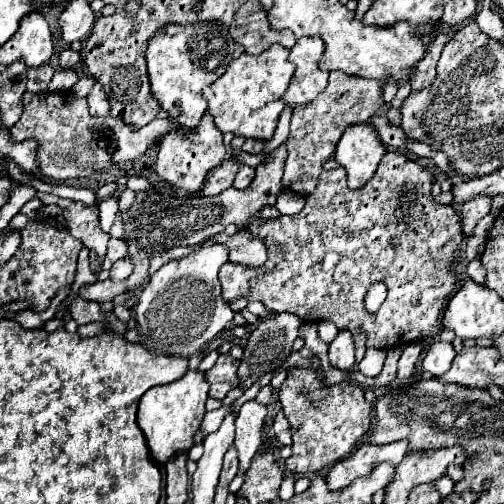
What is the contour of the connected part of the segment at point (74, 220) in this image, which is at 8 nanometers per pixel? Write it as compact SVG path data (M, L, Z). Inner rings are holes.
M72 202L70 206L64 208L64 220L70 234L82 240L86 248L94 250L98 262L102 262L106 256L106 244L110 236L100 228L98 204L88 206L84 202Z

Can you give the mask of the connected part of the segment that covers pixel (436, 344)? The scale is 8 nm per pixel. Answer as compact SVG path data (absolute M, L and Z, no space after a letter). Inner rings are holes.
M434 340L428 348L428 352L422 358L422 368L426 372L430 372L434 378L438 378L438 376L442 376L444 372L450 370L454 356L456 356L456 352L454 352L452 344Z

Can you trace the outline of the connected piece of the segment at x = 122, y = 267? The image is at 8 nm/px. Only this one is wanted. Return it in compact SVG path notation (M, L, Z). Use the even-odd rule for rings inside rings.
M126 254L118 262L114 262L114 266L110 270L110 278L112 280L126 280L132 274L132 270L134 270L134 264L130 260L130 254Z

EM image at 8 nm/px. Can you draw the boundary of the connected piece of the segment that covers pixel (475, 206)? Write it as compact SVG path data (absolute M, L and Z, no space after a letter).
M478 196L476 200L470 200L460 208L460 224L464 236L472 236L478 220L490 212L490 202L492 200L488 200L486 196Z

